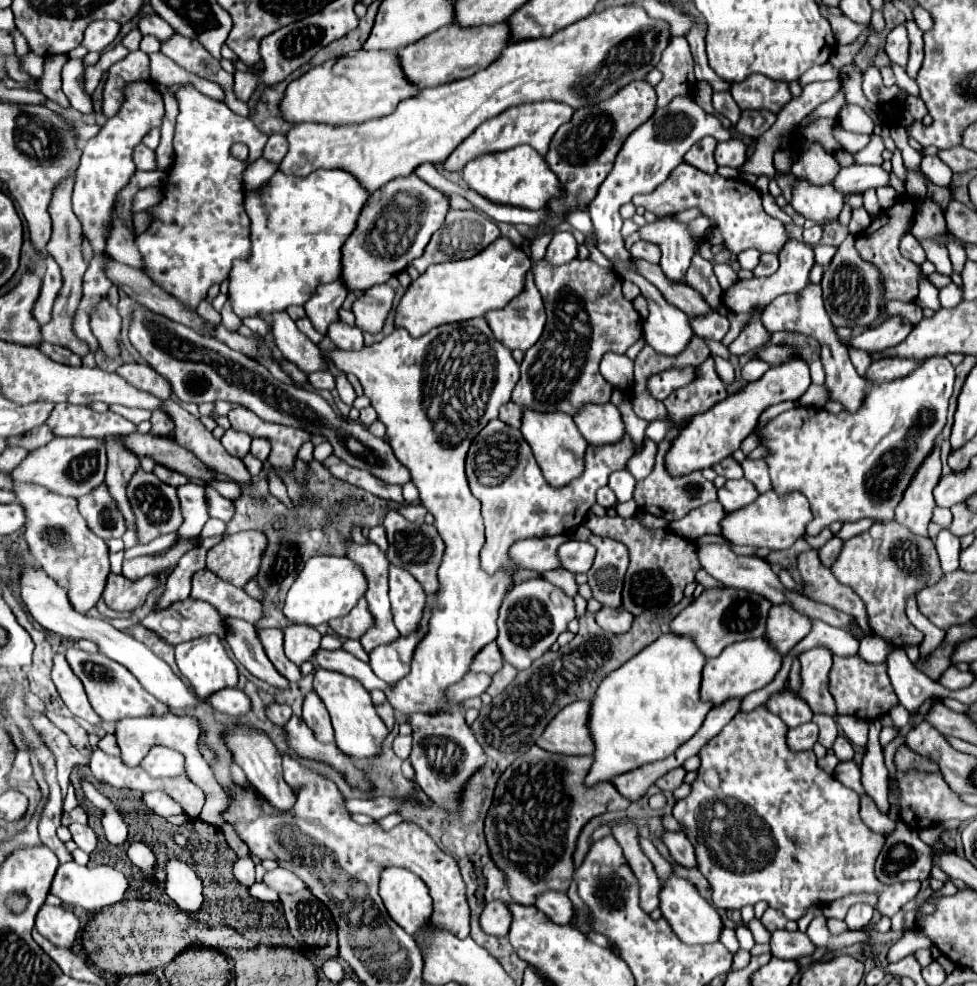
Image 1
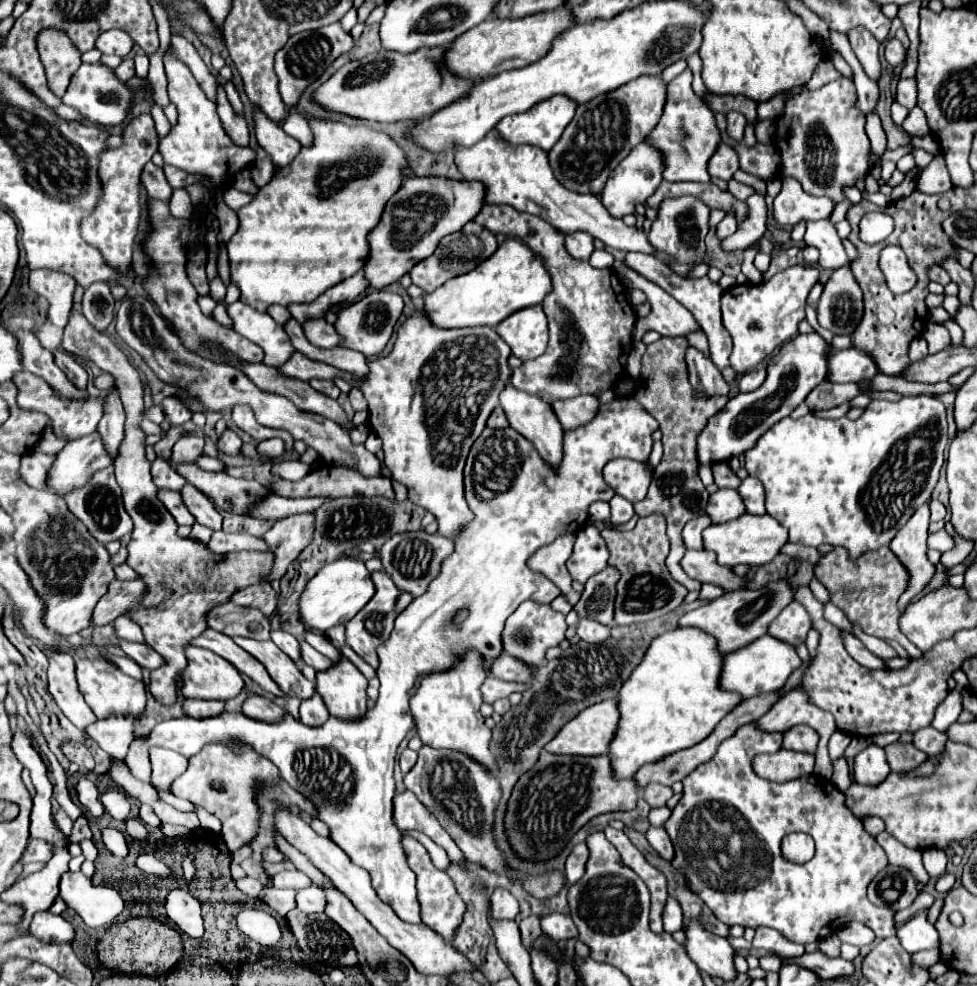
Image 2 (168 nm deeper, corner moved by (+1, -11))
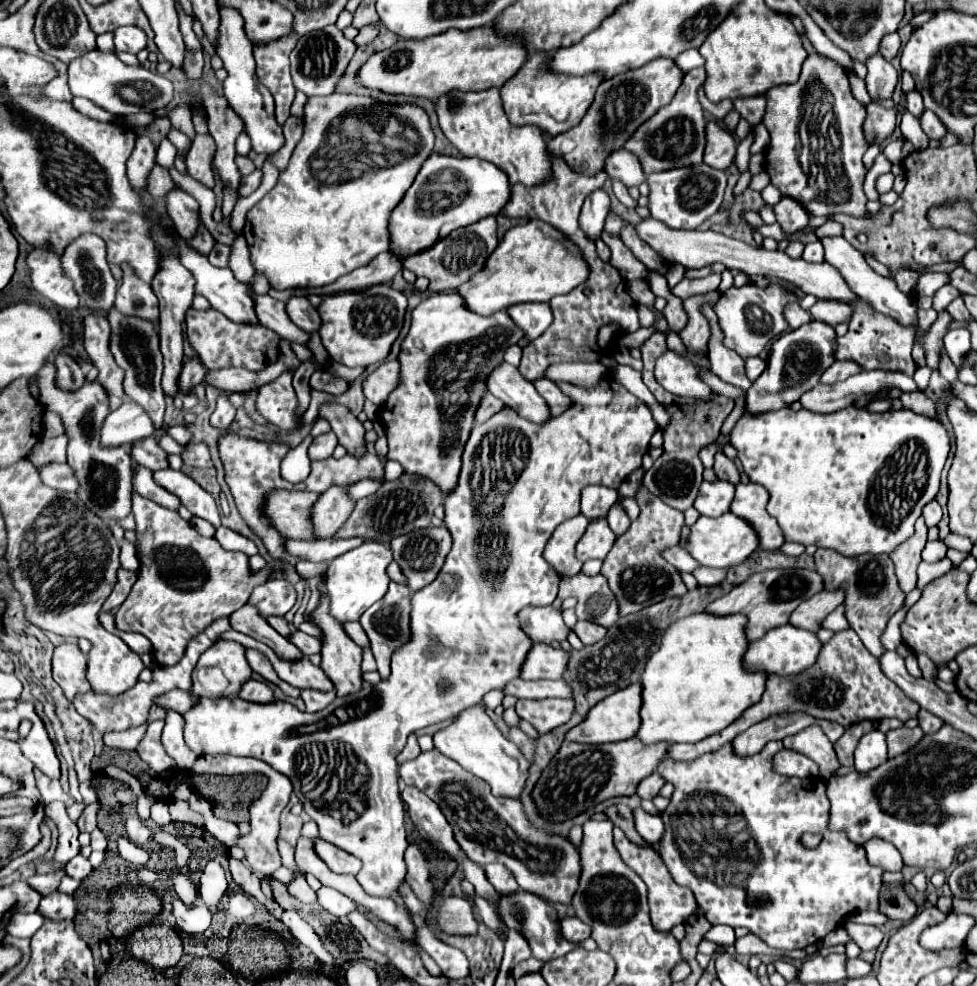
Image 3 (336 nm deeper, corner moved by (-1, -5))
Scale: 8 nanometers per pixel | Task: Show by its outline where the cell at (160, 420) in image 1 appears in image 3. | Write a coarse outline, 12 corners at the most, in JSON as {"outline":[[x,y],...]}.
{"outline":[[199,358],[185,362],[179,386],[191,392],[203,380],[207,368]]}

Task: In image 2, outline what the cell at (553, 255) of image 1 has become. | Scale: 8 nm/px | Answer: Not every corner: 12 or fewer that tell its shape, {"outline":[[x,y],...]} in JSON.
{"outline":[[565,234],[565,248],[573,258],[589,260],[593,236]]}

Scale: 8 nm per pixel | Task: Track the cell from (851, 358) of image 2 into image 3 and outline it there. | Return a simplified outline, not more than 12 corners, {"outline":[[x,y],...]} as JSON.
{"outline":[[835,362],[821,376],[823,384],[833,384],[859,374],[855,362]]}

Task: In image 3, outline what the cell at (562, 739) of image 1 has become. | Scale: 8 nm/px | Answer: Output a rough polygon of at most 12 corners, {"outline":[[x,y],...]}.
{"outline":[[641,682],[607,696],[567,732],[605,744],[639,730]]}

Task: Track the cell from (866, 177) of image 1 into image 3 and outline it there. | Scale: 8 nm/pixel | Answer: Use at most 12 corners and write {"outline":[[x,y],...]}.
{"outline":[[783,196],[773,210],[787,236],[811,218],[799,202]]}

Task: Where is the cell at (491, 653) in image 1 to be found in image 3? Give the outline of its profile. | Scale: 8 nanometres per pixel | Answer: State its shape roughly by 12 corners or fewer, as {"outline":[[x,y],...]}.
{"outline":[[535,644],[523,664],[525,680],[561,680],[571,652]]}

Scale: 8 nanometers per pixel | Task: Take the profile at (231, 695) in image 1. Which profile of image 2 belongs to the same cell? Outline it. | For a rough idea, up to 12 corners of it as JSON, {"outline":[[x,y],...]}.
{"outline":[[189,700],[187,716],[207,718],[225,712],[225,702]]}

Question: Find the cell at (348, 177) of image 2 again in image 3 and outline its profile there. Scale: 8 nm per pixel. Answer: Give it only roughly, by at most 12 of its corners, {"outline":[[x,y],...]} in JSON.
{"outline":[[309,98],[243,228],[277,290],[391,248],[431,156],[417,104]]}

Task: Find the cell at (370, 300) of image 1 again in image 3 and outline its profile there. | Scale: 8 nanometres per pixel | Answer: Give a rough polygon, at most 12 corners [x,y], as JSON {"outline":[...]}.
{"outline":[[389,284],[327,296],[317,332],[331,360],[383,362],[407,298]]}

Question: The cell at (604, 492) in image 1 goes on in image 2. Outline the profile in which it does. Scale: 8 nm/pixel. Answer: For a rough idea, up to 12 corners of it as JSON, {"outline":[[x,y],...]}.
{"outline":[[593,502],[589,520],[609,522],[609,504]]}

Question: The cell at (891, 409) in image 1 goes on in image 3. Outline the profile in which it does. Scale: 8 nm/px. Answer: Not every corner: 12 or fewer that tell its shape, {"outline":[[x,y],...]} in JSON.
{"outline":[[747,412],[787,542],[891,554],[937,496],[943,424]]}

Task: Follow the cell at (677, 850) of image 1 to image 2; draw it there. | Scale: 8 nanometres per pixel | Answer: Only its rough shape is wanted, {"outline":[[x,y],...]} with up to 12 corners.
{"outline":[[665,828],[647,832],[649,844],[667,862],[673,860],[671,838]]}

